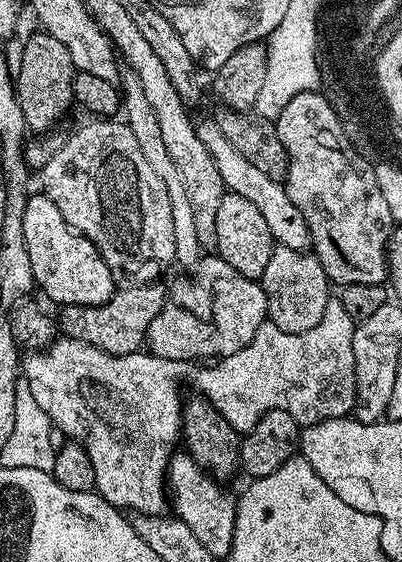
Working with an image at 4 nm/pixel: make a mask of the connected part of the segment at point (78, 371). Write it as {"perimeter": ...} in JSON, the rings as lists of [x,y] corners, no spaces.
{"perimeter":[[[332,299],[328,303],[324,319],[320,319],[320,323],[316,323],[316,327],[312,327],[312,331],[285,333],[280,331],[280,327],[269,323],[264,324],[260,327],[260,331],[256,331],[252,343],[240,347],[240,351],[236,351],[232,355],[215,360],[213,363],[203,364],[206,365],[203,369],[197,369],[199,366],[193,361],[164,359],[163,357],[157,357],[149,351],[139,351],[129,353],[128,355],[112,355],[111,353],[100,351],[88,343],[80,343],[80,339],[59,336],[47,349],[27,352],[21,358],[20,373],[28,383],[28,387],[32,390],[32,396],[36,399],[36,404],[43,409],[44,415],[48,415],[51,426],[59,434],[62,432],[61,436],[63,438],[80,443],[84,447],[84,451],[88,451],[88,459],[92,459],[92,467],[96,470],[96,492],[98,496],[103,497],[108,504],[115,505],[117,509],[123,511],[134,509],[133,512],[135,514],[147,513],[156,517],[165,514],[168,509],[168,470],[170,468],[170,459],[175,450],[179,448],[182,435],[182,406],[184,404],[184,397],[178,394],[178,388],[185,381],[191,381],[194,384],[193,392],[210,401],[212,407],[216,407],[216,411],[220,411],[220,415],[224,415],[224,419],[228,419],[228,423],[232,423],[232,427],[239,431],[254,429],[258,420],[273,409],[288,411],[288,415],[292,415],[292,419],[302,427],[314,425],[317,421],[323,421],[324,419],[351,416],[354,412],[354,400],[356,399],[356,355],[352,355],[352,339],[354,338],[355,324],[355,321],[348,315],[348,311],[344,311],[341,300]]]}

